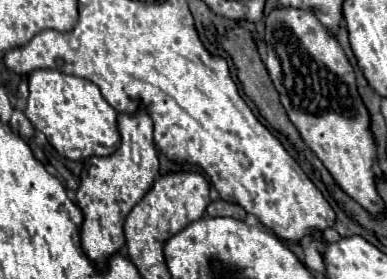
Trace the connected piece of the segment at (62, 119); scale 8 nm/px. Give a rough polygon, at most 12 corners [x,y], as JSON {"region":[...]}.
{"region":[[29,74],[25,116],[69,160],[121,144],[99,86]]}

